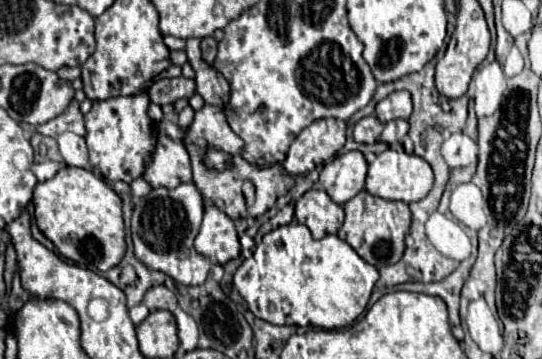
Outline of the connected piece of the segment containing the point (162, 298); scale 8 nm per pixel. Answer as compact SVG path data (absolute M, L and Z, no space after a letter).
M154 285L146 291L144 295L144 301L142 301L150 311L156 311L156 309L166 309L166 311L174 311L178 307L178 301L176 301L176 295L164 287L164 285Z

